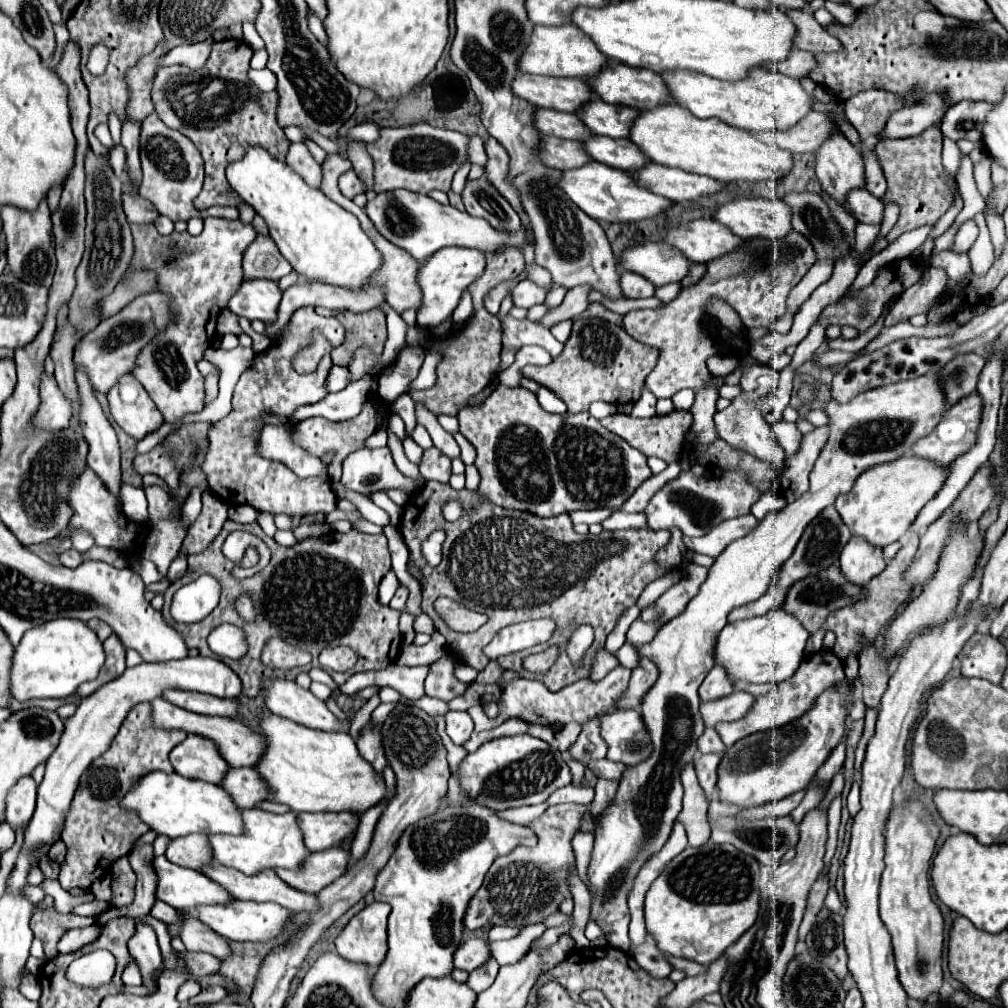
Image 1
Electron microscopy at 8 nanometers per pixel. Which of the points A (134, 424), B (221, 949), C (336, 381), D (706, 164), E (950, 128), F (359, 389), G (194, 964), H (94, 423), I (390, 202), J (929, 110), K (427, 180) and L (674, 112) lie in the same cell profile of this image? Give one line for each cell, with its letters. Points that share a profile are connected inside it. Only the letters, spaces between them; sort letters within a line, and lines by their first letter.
A
B
C
D L
E
F
G
H
I
J
K

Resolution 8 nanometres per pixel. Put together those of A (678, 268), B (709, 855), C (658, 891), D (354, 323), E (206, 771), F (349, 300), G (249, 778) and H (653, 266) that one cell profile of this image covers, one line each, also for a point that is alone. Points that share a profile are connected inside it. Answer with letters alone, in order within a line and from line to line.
A H
B C
D
E
F
G

